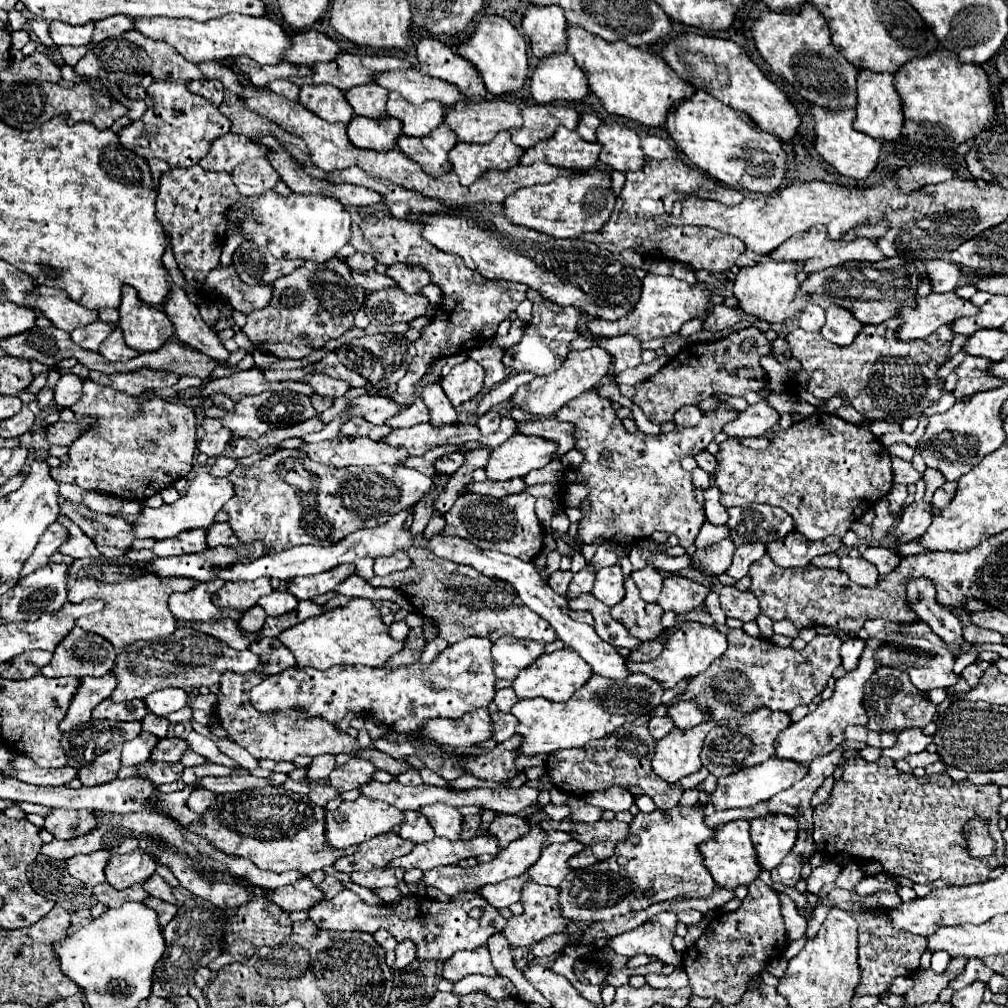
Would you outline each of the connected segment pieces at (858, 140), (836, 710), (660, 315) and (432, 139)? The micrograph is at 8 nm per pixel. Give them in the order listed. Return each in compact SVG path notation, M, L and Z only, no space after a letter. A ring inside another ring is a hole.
M811 105L811 115L813 115L813 121L815 121L815 149L817 149L817 153L827 163L831 163L841 175L865 179L877 165L881 143L871 139L869 135L861 135L859 131L853 129L855 109L831 111L831 109L825 109L825 107Z
M867 639L865 651L859 659L857 669L845 673L841 679L835 681L835 691L829 699L823 699L817 709L809 715L805 715L801 721L791 723L785 731L781 731L781 735L775 741L775 753L781 759L795 759L799 763L811 763L815 757L825 755L829 751L833 751L841 741L843 741L843 733L845 727L851 725L867 725L869 715L863 707L863 695L865 695L865 683L869 681L869 677L873 675L873 671L877 671L877 667L881 663L877 663L877 659L873 657L883 645L889 645L883 639Z
M647 273L641 287L643 287L641 299L639 299L637 307L627 317L617 319L617 321L595 319L587 325L587 331L593 333L593 335L601 335L601 337L615 337L615 335L631 333L639 341L649 341L649 339L673 335L681 329L683 323L687 323L691 319L697 319L697 317L705 317L707 309L711 305L711 291L707 289L707 285L703 285L703 283L689 285L687 281L675 279L673 275L671 277L661 277L661 275Z
M441 125L431 131L431 135L425 135L421 139L401 135L397 141L397 147L409 155L413 161L417 161L427 175L439 177L451 171L449 163L449 151L455 147L457 135L447 125Z

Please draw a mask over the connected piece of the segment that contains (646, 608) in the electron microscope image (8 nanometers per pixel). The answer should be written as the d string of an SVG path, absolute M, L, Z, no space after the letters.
M631 577L625 579L625 589L625 599L611 609L613 619L617 619L639 641L657 639L663 633L661 607L657 603L645 603L641 595L637 595L637 585Z

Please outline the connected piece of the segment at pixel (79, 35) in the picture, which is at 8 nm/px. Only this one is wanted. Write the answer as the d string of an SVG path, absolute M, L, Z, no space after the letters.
M49 23L49 35L55 45L89 45L93 41L95 23L73 27L69 23Z

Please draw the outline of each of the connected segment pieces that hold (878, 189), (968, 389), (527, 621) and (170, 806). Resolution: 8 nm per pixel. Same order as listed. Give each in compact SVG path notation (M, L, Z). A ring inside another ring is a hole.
M887 175L879 185L873 187L843 187L837 183L827 183L827 181L809 181L809 183L799 183L799 185L787 185L783 187L779 193L773 195L749 195L745 197L739 205L723 205L719 201L711 201L711 199L701 199L695 195L675 195L675 199L679 199L683 203L683 213L681 217L671 217L671 215L663 215L657 219L659 225L701 225L701 227L713 227L721 233L729 233L733 237L739 237L745 245L747 251L745 255L759 261L763 255L767 255L769 251L775 251L781 243L785 243L791 235L809 229L811 225L823 223L829 233L831 239L839 239L841 235L845 235L849 229L855 227L855 223L877 223L883 219L887 205L889 207L905 207L907 199L911 193L903 193L895 181L895 175Z
M992 375L974 378L970 381L967 378L962 378L959 379L959 383L957 383L957 387L955 387L953 393L955 393L957 400L964 400L969 399L977 392L996 389L1002 385L1003 382Z
M411 549L409 557L413 561L409 569L395 571L387 577L373 577L369 579L369 583L403 591L421 615L435 621L441 631L439 637L449 641L449 645L467 637L485 637L495 643L503 635L545 643L557 641L557 633L553 631L553 627L545 623L545 619L541 619L537 613L529 611L529 607L521 603L513 587L489 579L467 565L457 565L453 561L435 557L423 549Z
M187 785L183 791L177 791L177 793L155 793L153 797L153 803L161 809L165 809L171 817L175 817L181 825L189 827L191 823L197 823L199 815L195 811L189 811L187 807L187 799L189 799L189 793L193 789L199 789L197 785Z

